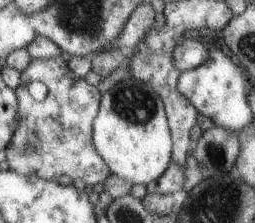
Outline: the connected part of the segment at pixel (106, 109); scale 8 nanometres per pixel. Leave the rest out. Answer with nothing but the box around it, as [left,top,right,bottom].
[94,76,173,186]

